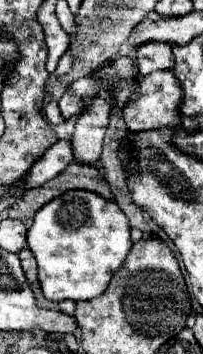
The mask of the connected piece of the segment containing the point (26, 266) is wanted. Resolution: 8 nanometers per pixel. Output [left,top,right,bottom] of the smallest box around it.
[18,248,38,284]

